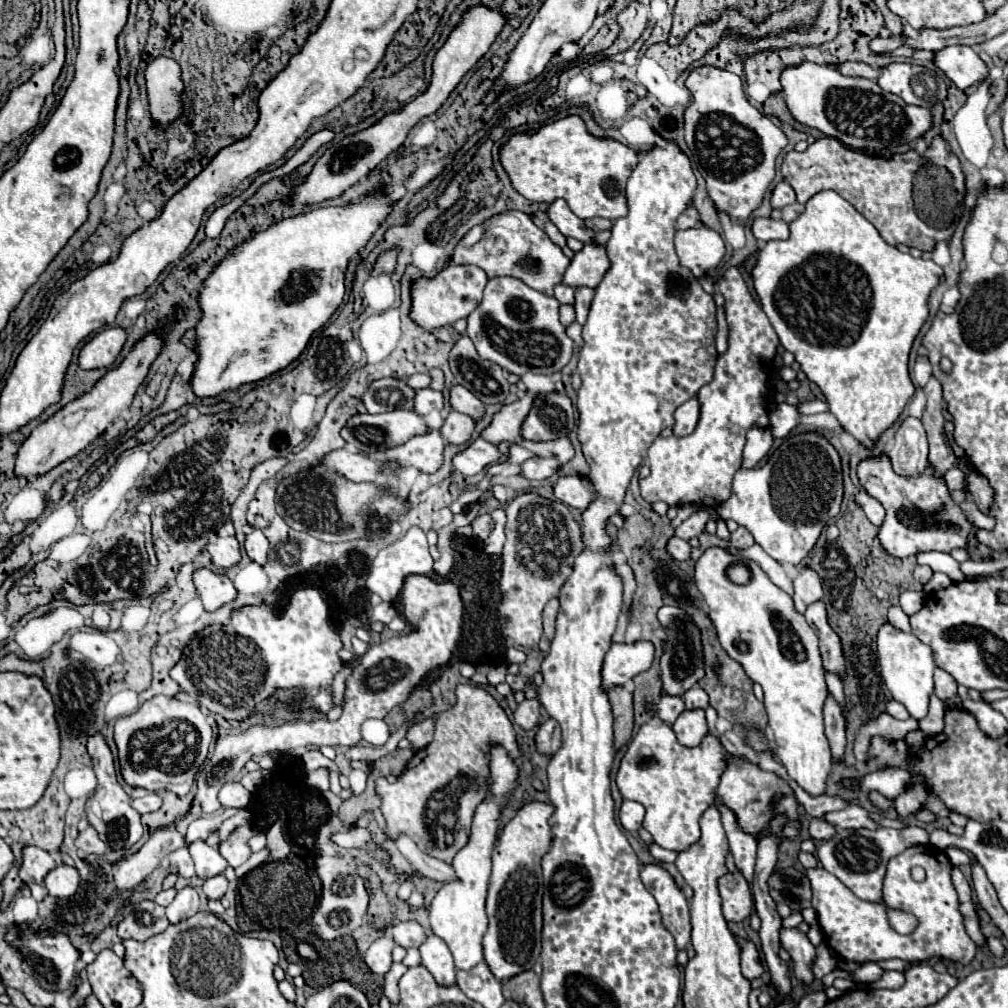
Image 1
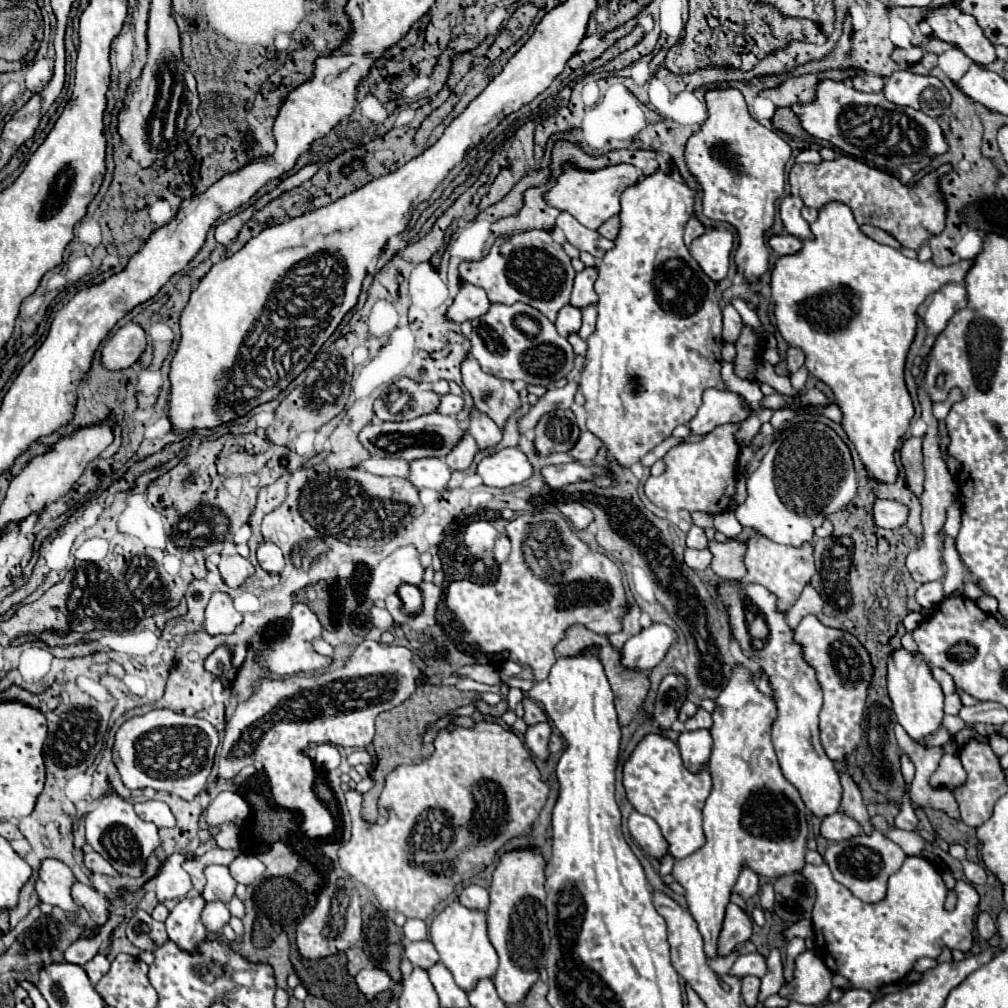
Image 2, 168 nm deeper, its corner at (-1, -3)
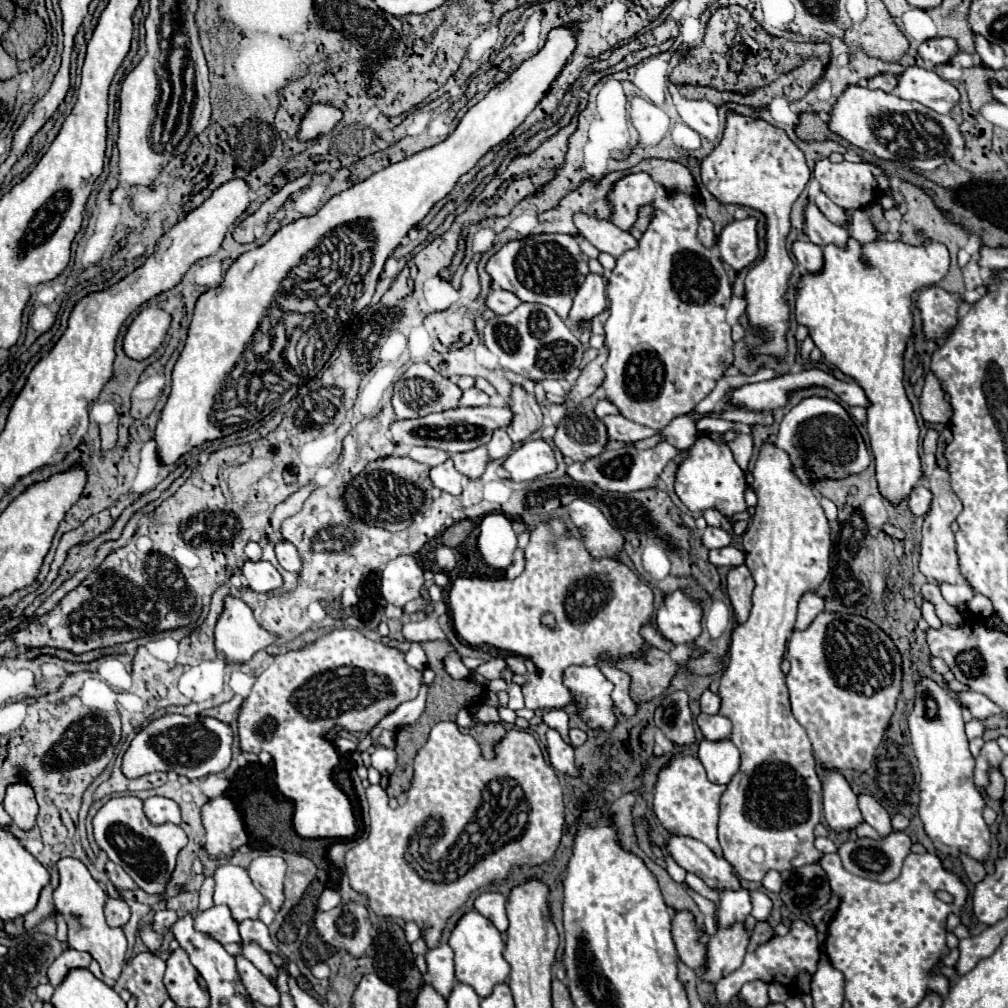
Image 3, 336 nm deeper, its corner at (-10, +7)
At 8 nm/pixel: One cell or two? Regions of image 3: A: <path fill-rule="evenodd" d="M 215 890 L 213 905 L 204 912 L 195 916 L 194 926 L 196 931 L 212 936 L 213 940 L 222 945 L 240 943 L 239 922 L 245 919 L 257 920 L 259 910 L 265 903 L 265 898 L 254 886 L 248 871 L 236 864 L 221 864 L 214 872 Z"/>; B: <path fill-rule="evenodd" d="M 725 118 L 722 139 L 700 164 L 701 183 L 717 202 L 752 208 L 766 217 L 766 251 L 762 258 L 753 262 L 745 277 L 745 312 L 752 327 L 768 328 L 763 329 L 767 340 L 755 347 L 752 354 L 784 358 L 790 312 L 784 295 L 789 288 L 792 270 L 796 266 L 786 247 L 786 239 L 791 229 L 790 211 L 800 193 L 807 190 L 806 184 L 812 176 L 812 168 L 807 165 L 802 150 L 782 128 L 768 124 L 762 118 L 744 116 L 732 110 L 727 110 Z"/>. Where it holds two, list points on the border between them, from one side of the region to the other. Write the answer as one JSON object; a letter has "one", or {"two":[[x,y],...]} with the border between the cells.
{"A":{"two":[[213,905],[223,903],[238,923]]},"B":"one"}

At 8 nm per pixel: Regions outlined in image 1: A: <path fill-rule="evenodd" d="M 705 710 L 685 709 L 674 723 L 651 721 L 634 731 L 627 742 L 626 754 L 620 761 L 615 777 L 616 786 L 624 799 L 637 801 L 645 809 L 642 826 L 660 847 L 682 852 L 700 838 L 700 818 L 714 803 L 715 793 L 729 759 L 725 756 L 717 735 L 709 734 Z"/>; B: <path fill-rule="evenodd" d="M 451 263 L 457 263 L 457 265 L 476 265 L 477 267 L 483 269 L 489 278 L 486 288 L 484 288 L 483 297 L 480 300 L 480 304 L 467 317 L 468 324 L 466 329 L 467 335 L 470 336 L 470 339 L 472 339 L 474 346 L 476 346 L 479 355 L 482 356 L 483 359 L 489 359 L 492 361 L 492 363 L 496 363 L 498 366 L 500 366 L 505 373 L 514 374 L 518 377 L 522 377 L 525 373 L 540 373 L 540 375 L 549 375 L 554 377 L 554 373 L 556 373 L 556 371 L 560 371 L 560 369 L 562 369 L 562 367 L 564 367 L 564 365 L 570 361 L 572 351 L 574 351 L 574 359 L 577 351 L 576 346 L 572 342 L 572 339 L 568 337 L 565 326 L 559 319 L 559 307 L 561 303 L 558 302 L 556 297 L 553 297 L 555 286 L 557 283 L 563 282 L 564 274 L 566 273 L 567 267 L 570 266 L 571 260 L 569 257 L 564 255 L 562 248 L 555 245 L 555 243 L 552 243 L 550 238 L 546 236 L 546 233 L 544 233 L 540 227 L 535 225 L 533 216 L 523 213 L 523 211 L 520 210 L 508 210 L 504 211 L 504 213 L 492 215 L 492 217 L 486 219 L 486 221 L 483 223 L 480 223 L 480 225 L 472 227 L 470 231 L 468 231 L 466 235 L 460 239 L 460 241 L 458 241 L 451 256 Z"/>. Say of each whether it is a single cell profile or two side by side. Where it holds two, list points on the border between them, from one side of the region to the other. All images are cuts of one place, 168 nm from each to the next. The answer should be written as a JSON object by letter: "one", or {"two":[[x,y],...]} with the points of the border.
{"A":{"two":[[671,724],[671,729],[675,736],[685,746],[698,744],[708,734]]},"B":{"two":[[489,279],[494,276],[515,276],[535,290],[552,296]]}}

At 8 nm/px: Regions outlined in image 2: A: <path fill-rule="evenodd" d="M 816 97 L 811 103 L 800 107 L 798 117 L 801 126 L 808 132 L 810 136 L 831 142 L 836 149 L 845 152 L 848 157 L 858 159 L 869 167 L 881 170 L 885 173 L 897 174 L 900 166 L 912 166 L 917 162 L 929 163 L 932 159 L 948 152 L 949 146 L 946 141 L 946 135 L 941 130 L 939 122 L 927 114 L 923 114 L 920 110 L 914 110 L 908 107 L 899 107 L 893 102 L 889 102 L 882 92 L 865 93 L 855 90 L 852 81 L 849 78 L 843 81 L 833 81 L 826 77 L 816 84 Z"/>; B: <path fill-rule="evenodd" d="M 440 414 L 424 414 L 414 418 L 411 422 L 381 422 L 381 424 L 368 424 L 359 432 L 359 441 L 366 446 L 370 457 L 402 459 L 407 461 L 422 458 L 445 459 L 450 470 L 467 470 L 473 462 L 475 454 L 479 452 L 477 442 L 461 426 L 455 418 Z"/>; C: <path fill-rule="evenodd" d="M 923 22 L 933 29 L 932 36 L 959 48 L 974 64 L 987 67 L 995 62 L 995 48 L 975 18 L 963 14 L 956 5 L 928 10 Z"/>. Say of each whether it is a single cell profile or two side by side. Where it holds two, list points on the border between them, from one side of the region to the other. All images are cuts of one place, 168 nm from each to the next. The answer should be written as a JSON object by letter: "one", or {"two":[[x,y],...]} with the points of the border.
{"A":"one","B":{"two":[[467,432],[455,446],[443,458]]},"C":"one"}

